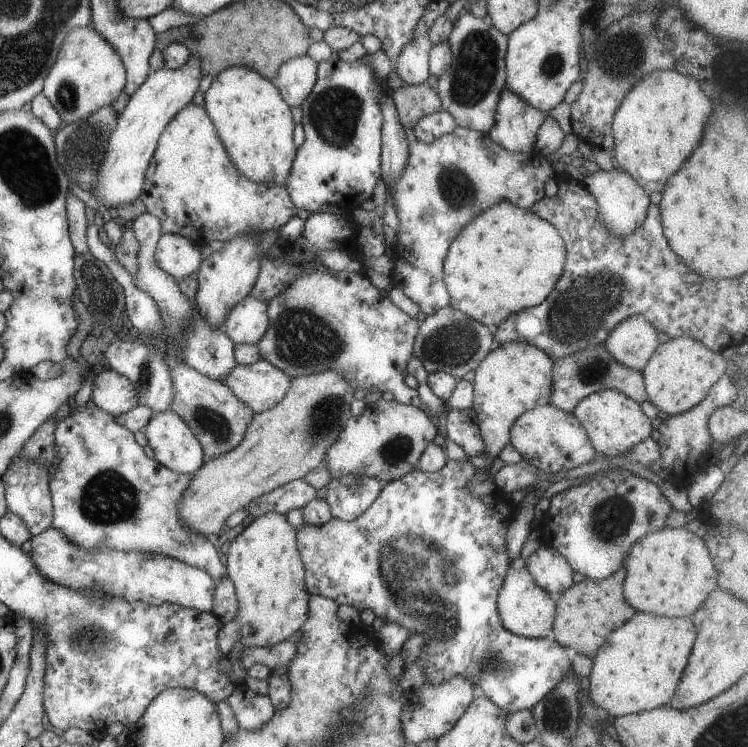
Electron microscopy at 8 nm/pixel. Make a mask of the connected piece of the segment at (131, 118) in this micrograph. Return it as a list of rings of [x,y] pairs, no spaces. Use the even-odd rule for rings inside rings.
[[[191,53],[188,62],[178,70],[162,68],[151,72],[144,84],[130,96],[124,110],[118,115],[106,156],[94,180],[94,188],[87,188],[99,201],[100,209],[106,215],[109,209],[132,204],[140,196],[146,168],[152,160],[160,135],[172,118],[192,103],[194,95],[198,92],[200,80],[205,76],[202,74],[201,62],[198,56]]]

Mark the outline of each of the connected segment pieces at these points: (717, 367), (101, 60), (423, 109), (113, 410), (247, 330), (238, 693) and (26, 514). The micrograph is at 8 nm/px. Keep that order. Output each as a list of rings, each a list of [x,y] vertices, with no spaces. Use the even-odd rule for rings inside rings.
[[[692,336],[670,338],[668,342],[660,343],[656,347],[656,352],[641,372],[646,384],[648,401],[658,408],[661,417],[692,410],[708,396],[710,387],[724,375],[729,364],[721,353],[708,350],[702,342],[698,342]]]
[[[92,24],[72,30],[62,43],[58,58],[46,76],[43,93],[51,100],[60,118],[70,124],[112,104],[126,86],[126,70],[118,52]]]
[[[426,82],[420,85],[409,85],[391,91],[394,105],[397,106],[397,113],[402,126],[405,129],[413,129],[422,117],[441,111],[441,100],[436,89],[432,89]]]
[[[111,368],[100,372],[93,380],[94,387],[91,400],[102,410],[110,412],[114,417],[128,412],[139,404],[136,386],[130,379]]]
[[[248,295],[226,314],[224,331],[235,343],[257,344],[268,326],[267,302]]]
[[[245,682],[236,685],[226,702],[234,710],[238,726],[242,730],[260,730],[275,712],[269,695],[256,694]]]
[[[16,456],[9,463],[1,479],[4,481],[5,497],[10,512],[18,514],[24,520],[32,536],[52,527],[54,508],[49,487],[49,472],[46,466],[40,466],[34,460],[24,460]]]

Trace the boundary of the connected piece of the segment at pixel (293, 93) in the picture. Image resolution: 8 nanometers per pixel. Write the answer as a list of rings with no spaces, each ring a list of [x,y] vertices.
[[[309,55],[288,59],[279,68],[276,80],[282,98],[291,106],[300,106],[310,96],[317,80],[317,62]]]

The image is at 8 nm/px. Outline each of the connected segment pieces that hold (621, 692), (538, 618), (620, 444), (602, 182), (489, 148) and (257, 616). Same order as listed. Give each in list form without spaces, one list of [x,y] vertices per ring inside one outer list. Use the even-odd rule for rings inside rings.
[[[636,611],[630,620],[606,636],[604,644],[593,658],[588,676],[589,698],[598,708],[606,710],[614,718],[666,706],[680,684],[684,668],[688,666],[696,635],[696,626],[691,617],[666,617]]]
[[[518,556],[509,564],[496,606],[498,614],[502,618],[503,627],[512,632],[512,634],[534,639],[546,639],[552,635],[552,627],[556,618],[556,599],[542,590],[530,570],[528,570],[526,558]]]
[[[608,388],[608,390],[600,390],[600,392],[594,392],[594,394],[582,398],[576,404],[573,413],[586,428],[592,446],[597,452],[610,458],[623,456],[628,450],[634,448],[634,444],[650,437],[650,433],[657,423],[644,414],[640,405],[632,398],[628,398],[626,394],[616,391],[614,388]]]
[[[615,167],[610,171],[600,170],[594,174],[587,174],[582,184],[594,196],[598,203],[598,213],[603,226],[618,237],[628,236],[640,226],[649,212],[650,194],[628,174]]]
[[[456,127],[432,143],[413,141],[409,143],[410,154],[400,180],[390,190],[396,216],[400,220],[400,232],[391,256],[394,267],[389,274],[391,284],[400,288],[427,316],[449,305],[449,292],[445,283],[443,265],[448,250],[460,231],[483,211],[502,201],[529,209],[544,198],[544,184],[556,178],[554,164],[538,152],[515,153],[495,143],[489,133],[468,127]]]
[[[268,512],[256,517],[230,544],[227,572],[236,589],[238,612],[234,620],[223,623],[218,631],[218,648],[224,655],[231,652],[236,642],[244,648],[256,648],[287,641],[306,622],[310,594],[296,546],[296,531],[286,515]]]

